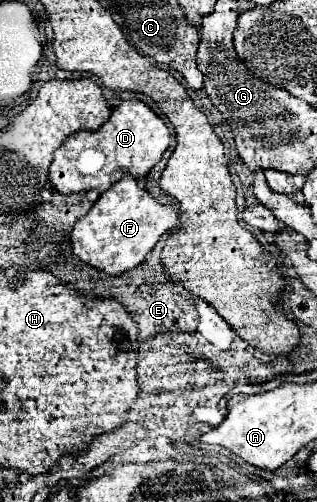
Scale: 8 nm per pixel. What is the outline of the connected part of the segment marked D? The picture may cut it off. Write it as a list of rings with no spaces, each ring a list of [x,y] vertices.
[[[127,100],[111,112],[99,132],[77,132],[77,136],[69,136],[63,146],[55,150],[55,160],[49,168],[51,188],[61,194],[87,190],[97,190],[103,194],[109,186],[121,180],[123,174],[117,174],[117,168],[133,178],[147,176],[149,170],[163,158],[169,142],[171,134],[165,122],[143,102]]]

